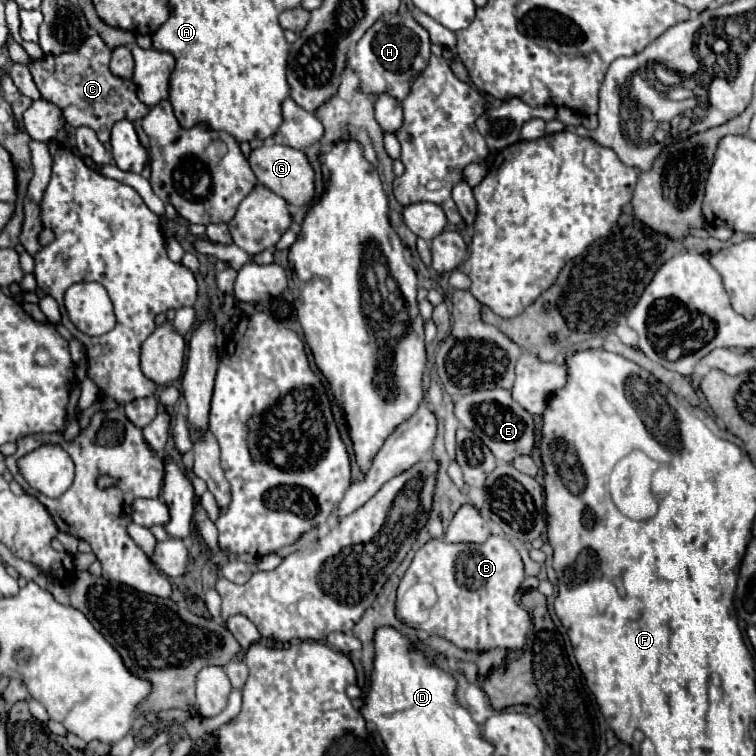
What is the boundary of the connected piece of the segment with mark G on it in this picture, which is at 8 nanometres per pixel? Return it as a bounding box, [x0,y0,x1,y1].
[250,144,314,206]

